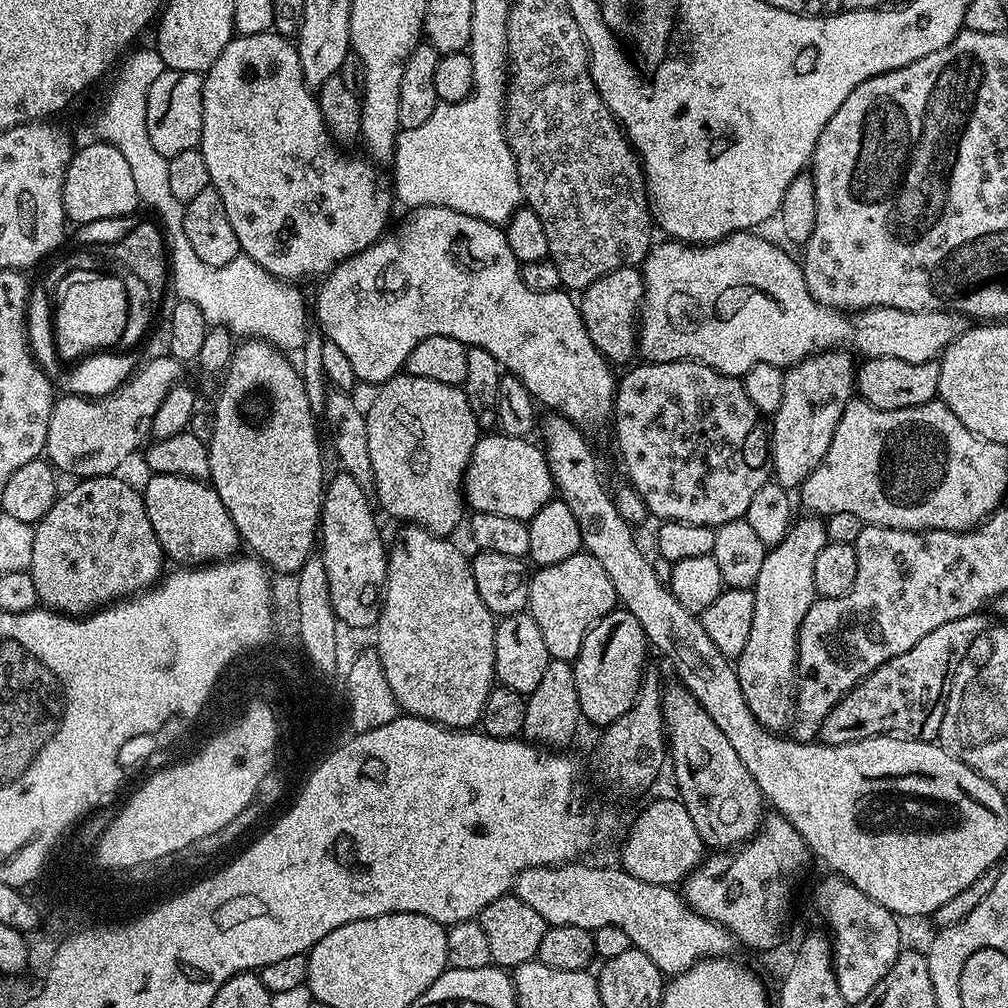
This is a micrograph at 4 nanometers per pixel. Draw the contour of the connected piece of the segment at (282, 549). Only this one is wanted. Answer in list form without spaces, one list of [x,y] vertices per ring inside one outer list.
[[[248,338],[235,345],[232,361],[222,376],[224,385],[212,416],[212,437],[209,435],[206,443],[210,454],[208,480],[218,498],[222,498],[222,506],[226,506],[243,547],[273,573],[295,574],[313,556],[318,544],[326,475],[320,436],[316,433],[318,420],[306,398],[301,373],[288,360],[291,359],[280,349],[259,338]]]

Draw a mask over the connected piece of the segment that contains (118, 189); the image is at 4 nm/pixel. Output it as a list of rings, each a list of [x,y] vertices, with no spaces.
[[[103,142],[77,147],[64,179],[64,214],[73,225],[79,226],[102,218],[131,216],[141,207],[134,178],[126,158],[114,146]]]

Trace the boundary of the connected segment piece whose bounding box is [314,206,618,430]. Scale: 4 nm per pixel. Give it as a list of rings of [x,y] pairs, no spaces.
[[[426,206],[425,208],[415,209],[411,213],[412,216],[409,218],[405,224],[400,224],[396,229],[393,227],[391,231],[380,237],[376,243],[372,244],[366,250],[362,250],[358,254],[354,254],[349,258],[349,260],[344,260],[339,264],[338,267],[332,269],[327,276],[323,277],[322,283],[324,284],[320,288],[320,293],[316,296],[316,308],[314,304],[314,320],[315,323],[319,325],[324,336],[330,342],[334,342],[334,346],[338,346],[346,353],[346,358],[350,358],[350,366],[354,366],[354,374],[356,375],[357,381],[363,382],[364,380],[368,384],[373,384],[373,386],[379,386],[388,381],[391,376],[397,375],[407,365],[408,359],[410,358],[410,350],[414,350],[414,346],[418,346],[418,342],[422,342],[426,338],[431,336],[445,336],[446,338],[454,338],[458,342],[462,342],[468,348],[481,348],[482,350],[490,350],[490,354],[494,354],[494,358],[500,363],[501,369],[505,373],[517,376],[522,382],[522,386],[526,386],[526,390],[530,390],[533,400],[536,401],[537,405],[543,406],[544,404],[548,407],[548,410],[555,410],[559,415],[564,416],[572,424],[579,426],[581,429],[589,430],[595,424],[609,423],[610,417],[614,412],[614,405],[616,403],[616,385],[618,383],[617,377],[614,375],[612,377],[612,371],[614,371],[613,365],[609,361],[605,360],[604,356],[596,351],[594,342],[590,342],[590,334],[586,334],[586,326],[582,322],[580,317],[580,309],[578,307],[577,301],[575,299],[571,300],[569,293],[564,290],[557,290],[555,292],[532,292],[526,286],[526,282],[520,280],[520,261],[514,258],[514,250],[510,250],[510,242],[508,241],[505,229],[503,227],[486,222],[482,218],[470,218],[470,214],[458,214],[458,210],[450,210],[449,208],[443,208],[442,206]]]

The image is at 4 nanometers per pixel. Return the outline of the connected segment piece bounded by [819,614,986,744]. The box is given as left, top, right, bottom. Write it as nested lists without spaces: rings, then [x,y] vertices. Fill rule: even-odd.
[[[973,614],[954,618],[938,630],[930,630],[922,642],[914,642],[906,654],[882,662],[878,670],[866,674],[841,698],[834,710],[826,714],[820,727],[819,739],[826,744],[849,744],[875,736],[902,736],[913,740],[935,741],[946,714],[948,691],[954,674],[966,658],[974,638],[986,627],[983,615]]]

